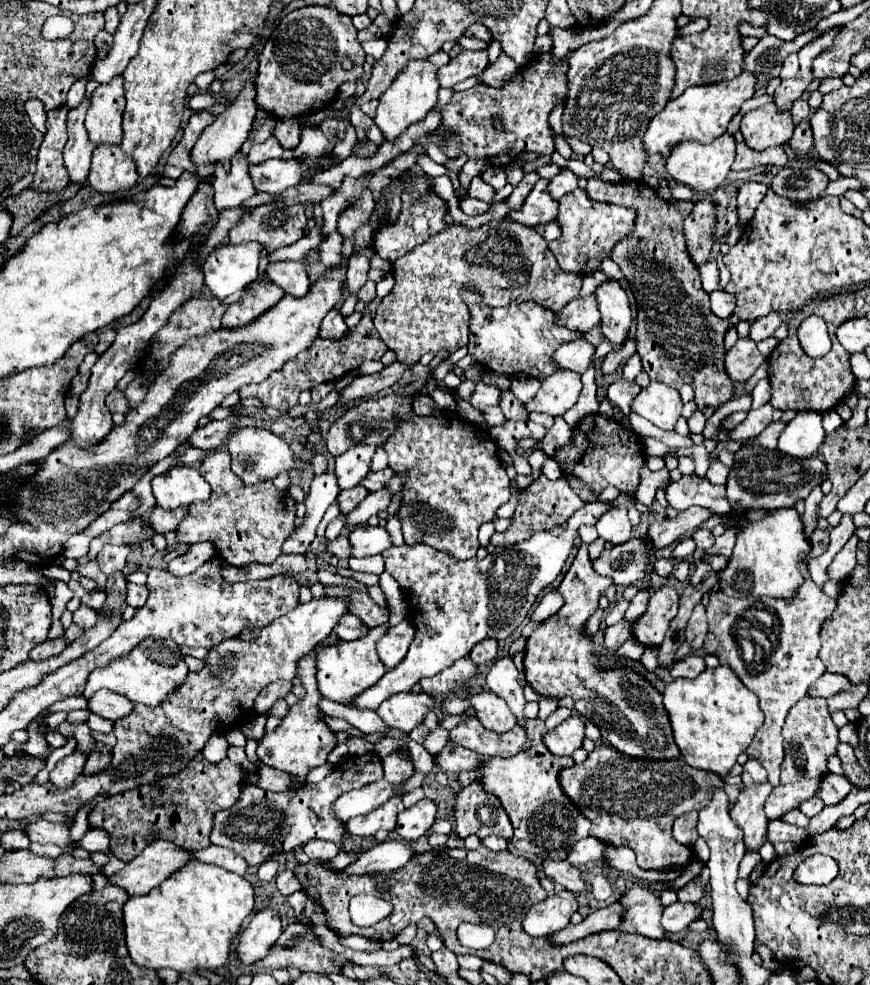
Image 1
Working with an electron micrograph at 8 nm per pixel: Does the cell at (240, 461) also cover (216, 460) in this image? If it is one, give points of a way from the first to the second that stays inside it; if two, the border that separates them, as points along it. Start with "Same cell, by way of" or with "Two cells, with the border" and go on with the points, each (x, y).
Two cells, with the border (224, 446), (230, 453), (233, 473), (245, 485), (256, 485), (265, 481), (272, 481)

